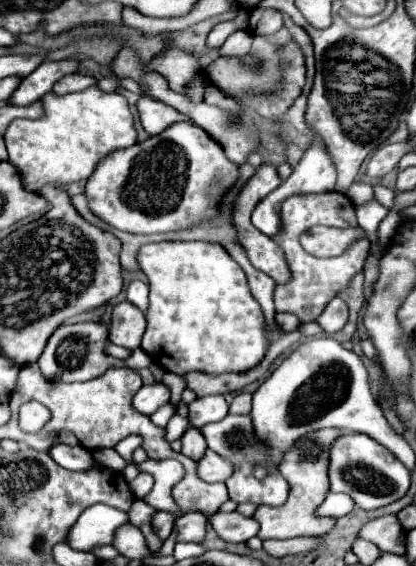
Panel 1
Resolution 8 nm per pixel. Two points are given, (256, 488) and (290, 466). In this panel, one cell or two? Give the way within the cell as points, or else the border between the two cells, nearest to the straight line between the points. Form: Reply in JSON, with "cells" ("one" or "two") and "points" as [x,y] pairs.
{"cells":"two","points":[[258,506],[280,507],[289,498],[289,482],[281,475],[278,466]]}

